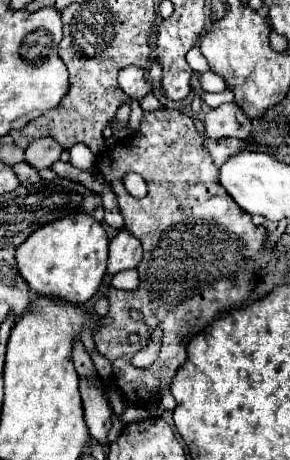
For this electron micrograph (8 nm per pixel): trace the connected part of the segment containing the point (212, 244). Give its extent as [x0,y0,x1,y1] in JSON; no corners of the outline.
[94,110,274,408]

